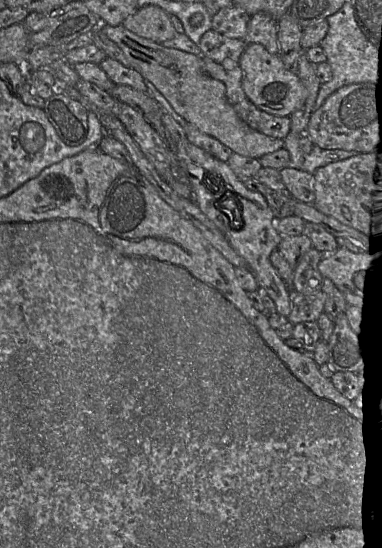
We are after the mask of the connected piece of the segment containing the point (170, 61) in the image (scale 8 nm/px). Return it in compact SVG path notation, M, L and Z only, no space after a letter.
M102 23L100 29L124 52L129 64L143 78L149 80L168 100L173 109L201 132L206 133L234 153L260 158L284 147L284 139L267 136L244 122L228 102L225 84L209 76L203 68L201 56L140 37L123 25L111 26Z

